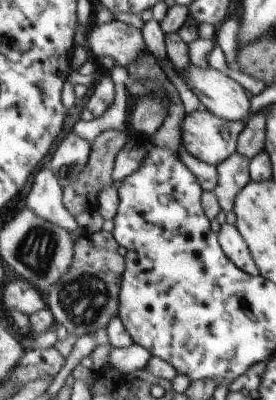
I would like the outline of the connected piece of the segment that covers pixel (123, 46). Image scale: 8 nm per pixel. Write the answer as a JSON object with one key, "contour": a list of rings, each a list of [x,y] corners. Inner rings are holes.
{"contour":[[[111,21],[107,24],[93,24],[87,32],[87,44],[92,53],[92,57],[110,56],[123,68],[127,68],[129,63],[132,63],[136,58],[141,58],[144,55],[154,56],[146,47],[143,34],[138,28],[127,26],[122,22]]]}

